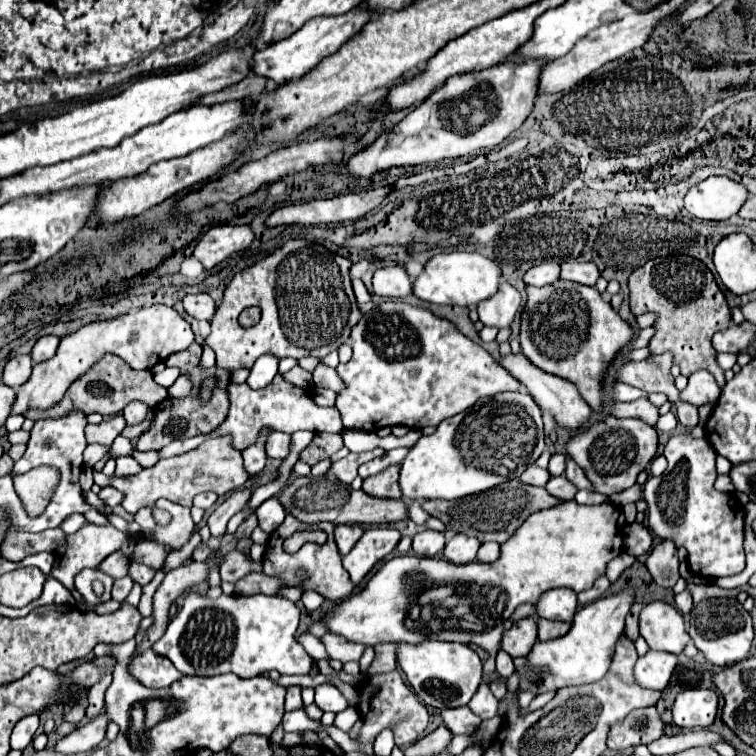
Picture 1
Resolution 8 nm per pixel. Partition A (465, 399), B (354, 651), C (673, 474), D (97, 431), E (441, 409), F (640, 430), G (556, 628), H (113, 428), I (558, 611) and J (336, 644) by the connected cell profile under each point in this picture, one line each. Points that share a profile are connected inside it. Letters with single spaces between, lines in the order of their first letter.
A E
B J
C
D H
F
G
I

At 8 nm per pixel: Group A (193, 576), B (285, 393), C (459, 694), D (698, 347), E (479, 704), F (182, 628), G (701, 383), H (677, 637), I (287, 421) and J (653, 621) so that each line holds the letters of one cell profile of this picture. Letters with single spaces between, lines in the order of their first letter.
A
B I
C
D
E
F
G
H J

